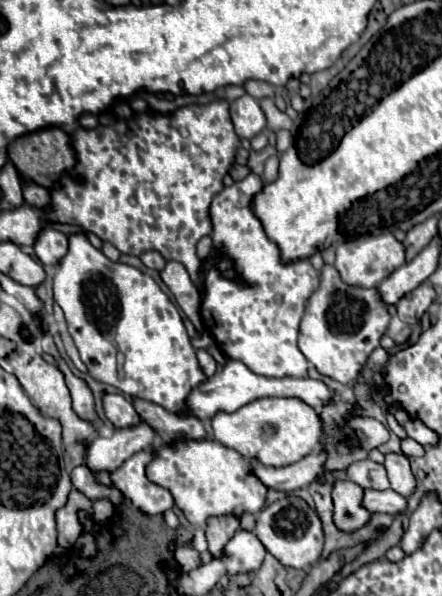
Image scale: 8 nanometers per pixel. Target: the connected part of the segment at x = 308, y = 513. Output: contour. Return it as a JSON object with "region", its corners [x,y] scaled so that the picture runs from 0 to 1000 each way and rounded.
{"region":[[[652,829],[638,839],[615,842],[602,849],[584,869],[579,869],[579,886],[575,896],[584,906],[597,913],[597,919],[624,933],[643,950],[674,953],[674,956],[697,956],[724,940],[729,913],[733,913],[733,889],[729,889],[729,872],[706,856],[679,832]]]}

